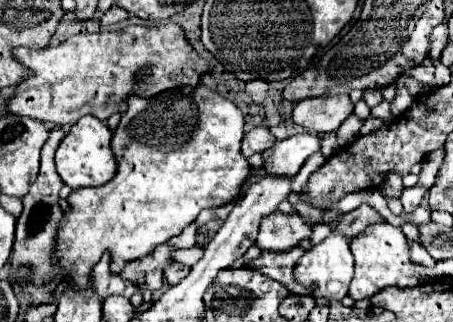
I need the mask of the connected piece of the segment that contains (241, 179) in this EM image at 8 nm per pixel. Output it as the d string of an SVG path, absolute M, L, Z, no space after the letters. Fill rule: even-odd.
M199 84L199 86L179 86L167 92L161 92L153 98L129 98L129 108L123 112L123 118L113 134L111 150L117 160L115 176L99 188L79 188L73 190L67 198L71 212L65 214L57 236L57 264L61 266L59 278L55 278L47 290L27 286L27 294L33 298L33 304L47 304L53 298L53 290L59 280L71 274L73 282L85 286L89 280L91 268L99 262L105 250L113 256L113 272L121 272L125 262L149 254L157 244L167 242L169 238L181 234L203 208L217 208L241 198L243 186L251 176L253 168L247 158L241 154L241 140L245 134L243 112L217 90Z

